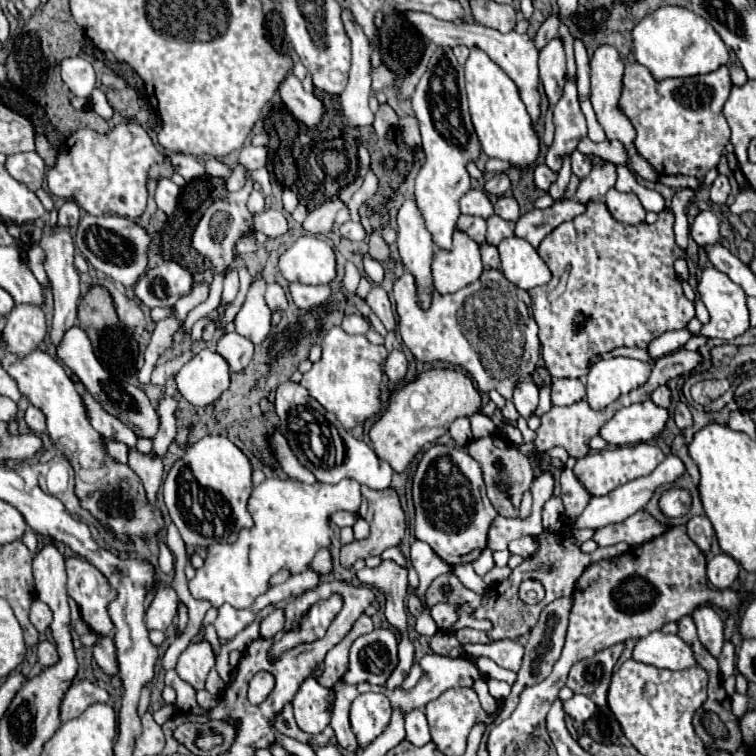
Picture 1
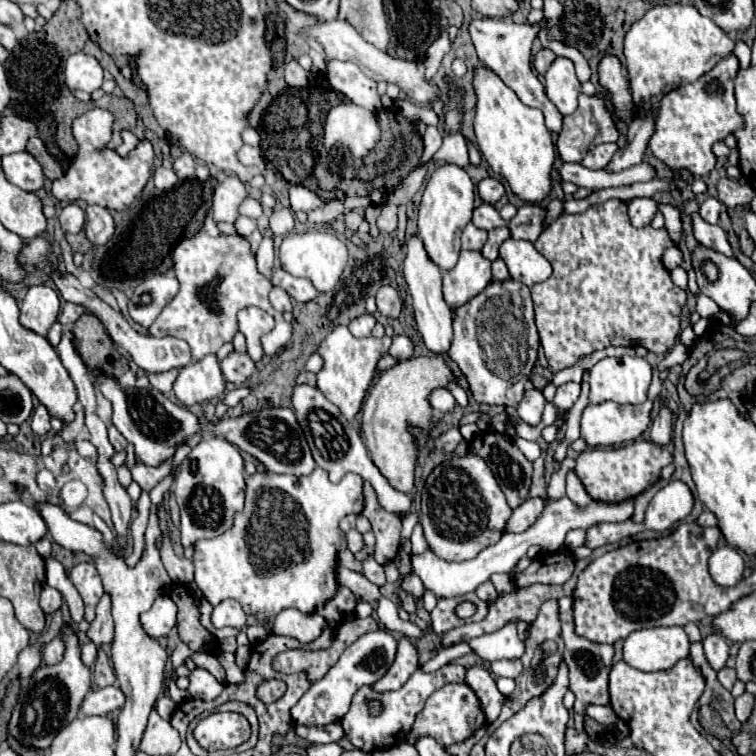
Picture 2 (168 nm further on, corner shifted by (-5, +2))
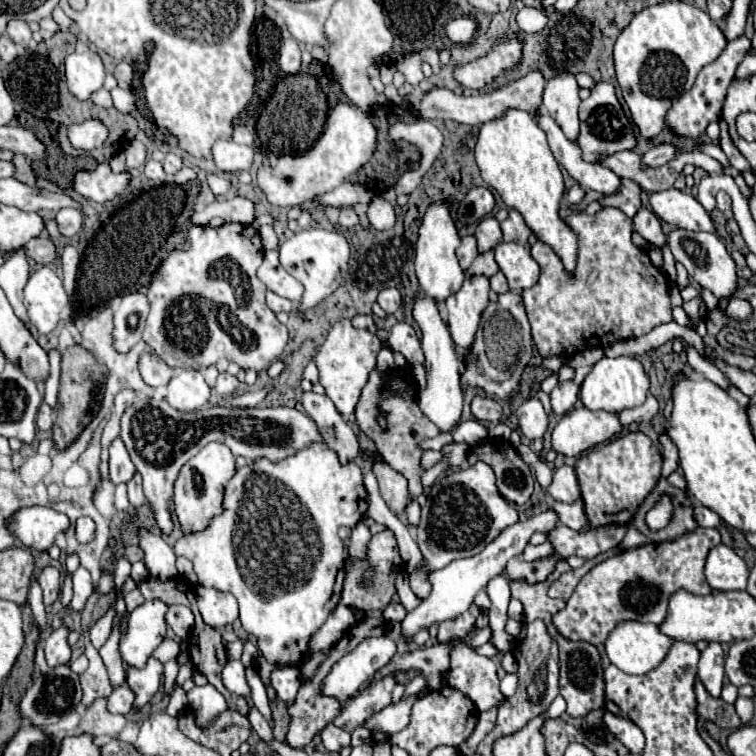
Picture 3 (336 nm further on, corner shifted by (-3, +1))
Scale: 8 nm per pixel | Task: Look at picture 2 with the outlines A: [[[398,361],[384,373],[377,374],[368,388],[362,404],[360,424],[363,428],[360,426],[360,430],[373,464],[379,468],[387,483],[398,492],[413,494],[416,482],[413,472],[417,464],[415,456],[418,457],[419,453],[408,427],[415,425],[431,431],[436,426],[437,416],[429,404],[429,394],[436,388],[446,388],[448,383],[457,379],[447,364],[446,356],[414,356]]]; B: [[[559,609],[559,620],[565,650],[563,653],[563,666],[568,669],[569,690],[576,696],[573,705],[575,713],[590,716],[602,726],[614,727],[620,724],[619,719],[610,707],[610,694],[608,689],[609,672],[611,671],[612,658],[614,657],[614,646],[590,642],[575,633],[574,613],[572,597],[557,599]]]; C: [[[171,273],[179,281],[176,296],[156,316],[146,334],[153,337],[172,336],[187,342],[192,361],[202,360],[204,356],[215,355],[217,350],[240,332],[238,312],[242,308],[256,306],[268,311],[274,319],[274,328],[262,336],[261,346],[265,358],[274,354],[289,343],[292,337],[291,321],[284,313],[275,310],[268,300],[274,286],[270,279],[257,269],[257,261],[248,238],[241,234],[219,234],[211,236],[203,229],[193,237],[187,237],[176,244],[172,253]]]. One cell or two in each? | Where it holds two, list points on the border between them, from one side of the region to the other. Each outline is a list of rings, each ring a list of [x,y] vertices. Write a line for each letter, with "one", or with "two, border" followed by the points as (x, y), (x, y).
A: one
B: two, border (609, 705), (590, 704), (584, 710), (584, 713)
C: one

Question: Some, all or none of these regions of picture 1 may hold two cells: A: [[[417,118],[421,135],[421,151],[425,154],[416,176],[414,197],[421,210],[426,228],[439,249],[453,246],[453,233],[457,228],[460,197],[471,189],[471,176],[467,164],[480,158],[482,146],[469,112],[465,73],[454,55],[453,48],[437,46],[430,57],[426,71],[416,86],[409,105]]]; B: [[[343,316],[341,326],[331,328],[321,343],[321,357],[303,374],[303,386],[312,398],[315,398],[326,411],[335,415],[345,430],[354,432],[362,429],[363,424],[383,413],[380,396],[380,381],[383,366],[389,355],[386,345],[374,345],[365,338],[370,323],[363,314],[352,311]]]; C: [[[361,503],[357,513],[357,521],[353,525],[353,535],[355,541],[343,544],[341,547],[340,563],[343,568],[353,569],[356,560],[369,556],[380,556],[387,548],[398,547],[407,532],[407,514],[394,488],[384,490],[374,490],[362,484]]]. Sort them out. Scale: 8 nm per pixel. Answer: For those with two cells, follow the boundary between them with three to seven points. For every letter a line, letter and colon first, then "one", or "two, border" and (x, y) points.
A: one
B: two, border (340, 327), (348, 333), (364, 335)
C: two, border (357, 517), (361, 517), (369, 526), (369, 534), (365, 538), (355, 541)

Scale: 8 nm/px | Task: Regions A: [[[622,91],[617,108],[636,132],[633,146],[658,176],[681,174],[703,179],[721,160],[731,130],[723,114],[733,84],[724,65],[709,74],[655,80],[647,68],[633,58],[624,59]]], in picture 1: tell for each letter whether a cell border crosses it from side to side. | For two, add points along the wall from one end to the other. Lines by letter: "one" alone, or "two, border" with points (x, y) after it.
A: one

